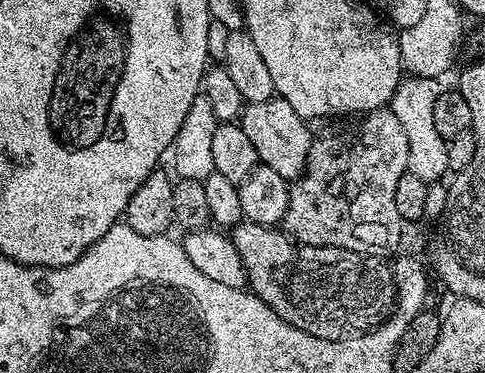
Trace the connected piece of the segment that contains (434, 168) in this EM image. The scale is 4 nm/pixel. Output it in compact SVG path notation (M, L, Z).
M406 75L395 90L391 107L395 118L403 125L403 134L407 134L407 171L415 174L415 178L423 178L427 182L437 182L442 179L441 175L449 172L447 162L448 143L435 130L435 117L431 110L435 106L435 98L443 91L443 84L440 79L432 80L422 76Z

